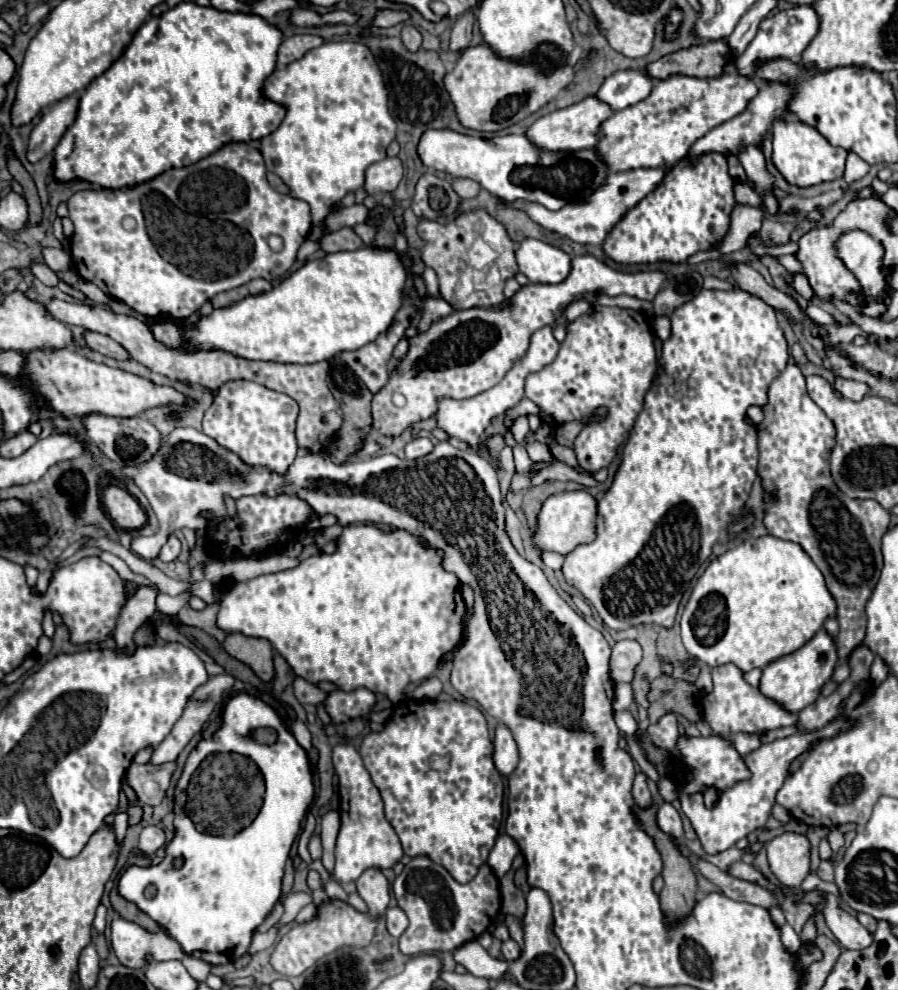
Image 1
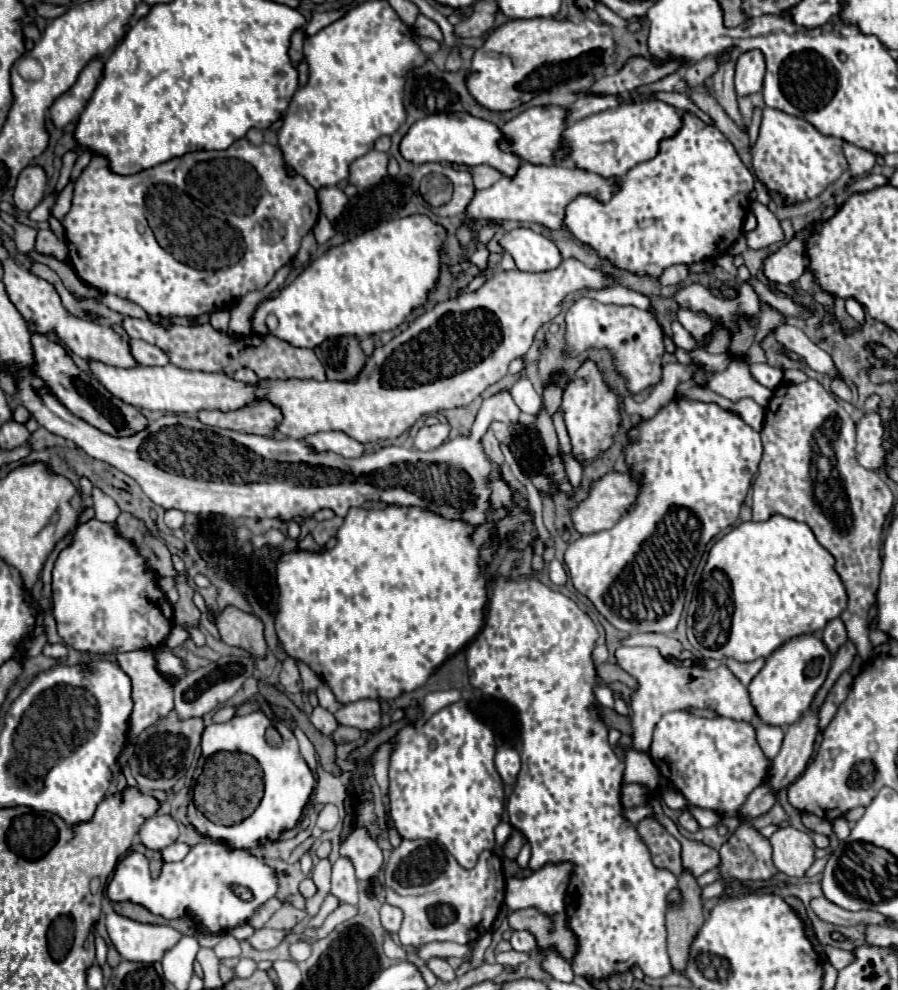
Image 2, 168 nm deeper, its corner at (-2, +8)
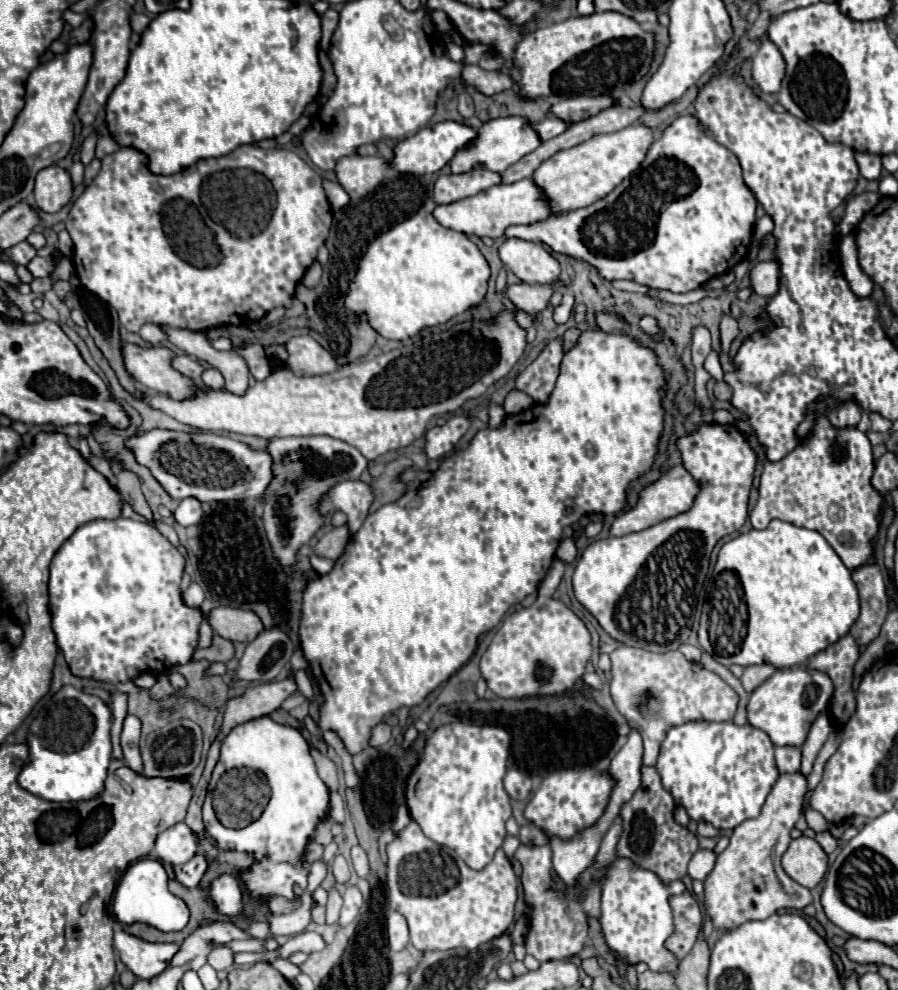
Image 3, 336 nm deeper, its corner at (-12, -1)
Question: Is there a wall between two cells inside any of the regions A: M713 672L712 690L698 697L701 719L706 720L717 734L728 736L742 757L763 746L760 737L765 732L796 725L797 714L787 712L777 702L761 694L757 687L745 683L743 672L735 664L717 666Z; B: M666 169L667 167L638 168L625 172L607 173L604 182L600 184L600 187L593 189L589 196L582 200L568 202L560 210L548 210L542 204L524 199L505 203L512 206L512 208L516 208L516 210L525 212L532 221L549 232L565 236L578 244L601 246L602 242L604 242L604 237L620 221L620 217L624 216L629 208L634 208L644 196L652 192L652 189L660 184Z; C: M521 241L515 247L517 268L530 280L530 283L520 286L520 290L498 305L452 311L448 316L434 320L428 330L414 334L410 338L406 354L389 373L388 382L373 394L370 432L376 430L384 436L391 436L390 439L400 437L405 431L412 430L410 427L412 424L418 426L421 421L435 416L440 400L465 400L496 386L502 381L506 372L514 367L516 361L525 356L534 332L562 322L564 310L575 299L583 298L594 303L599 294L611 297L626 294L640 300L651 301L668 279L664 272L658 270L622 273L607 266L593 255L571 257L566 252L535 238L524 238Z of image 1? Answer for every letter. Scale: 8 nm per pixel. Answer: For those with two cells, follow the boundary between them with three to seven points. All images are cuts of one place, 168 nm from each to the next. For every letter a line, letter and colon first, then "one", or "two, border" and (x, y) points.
A: two, border (760, 735), (758, 733), (739, 731), (728, 736)
B: one
C: two, border (571, 257), (569, 272), (557, 283), (530, 283)

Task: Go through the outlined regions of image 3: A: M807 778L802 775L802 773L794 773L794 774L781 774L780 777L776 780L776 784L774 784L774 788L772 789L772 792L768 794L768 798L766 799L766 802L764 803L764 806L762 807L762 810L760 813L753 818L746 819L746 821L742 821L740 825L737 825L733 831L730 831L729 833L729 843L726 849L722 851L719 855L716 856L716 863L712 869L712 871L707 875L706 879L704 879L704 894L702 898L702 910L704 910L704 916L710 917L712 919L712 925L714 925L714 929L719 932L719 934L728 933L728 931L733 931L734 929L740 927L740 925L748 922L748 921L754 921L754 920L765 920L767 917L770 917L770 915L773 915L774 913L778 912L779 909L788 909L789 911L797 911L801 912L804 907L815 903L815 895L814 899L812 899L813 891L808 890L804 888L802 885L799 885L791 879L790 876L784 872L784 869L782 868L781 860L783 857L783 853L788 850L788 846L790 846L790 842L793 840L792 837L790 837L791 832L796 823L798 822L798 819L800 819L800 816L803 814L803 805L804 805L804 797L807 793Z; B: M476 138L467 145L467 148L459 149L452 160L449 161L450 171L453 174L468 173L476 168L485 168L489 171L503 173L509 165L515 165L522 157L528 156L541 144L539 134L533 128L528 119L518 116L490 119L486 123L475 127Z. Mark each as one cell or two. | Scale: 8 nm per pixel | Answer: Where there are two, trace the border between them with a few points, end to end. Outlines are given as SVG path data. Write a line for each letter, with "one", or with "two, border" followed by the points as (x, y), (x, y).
A: one
B: one

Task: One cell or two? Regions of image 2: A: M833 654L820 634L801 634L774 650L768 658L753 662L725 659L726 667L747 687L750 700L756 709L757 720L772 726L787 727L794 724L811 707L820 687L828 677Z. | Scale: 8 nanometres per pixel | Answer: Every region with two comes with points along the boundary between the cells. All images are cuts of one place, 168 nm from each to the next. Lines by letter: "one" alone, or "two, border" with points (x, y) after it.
A: two, border (765, 659), (763, 665), (753, 676), (747, 687)

